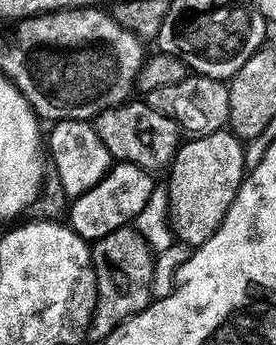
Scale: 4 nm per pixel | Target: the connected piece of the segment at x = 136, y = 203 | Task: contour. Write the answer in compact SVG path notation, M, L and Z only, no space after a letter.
M114 163L109 173L91 190L76 197L68 205L67 223L75 234L79 234L87 242L104 238L111 234L111 230L119 230L132 225L133 219L143 210L147 198L151 198L151 190L155 187L155 180L145 169L134 164Z

